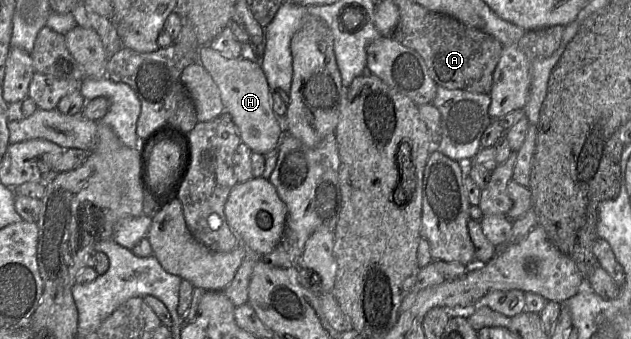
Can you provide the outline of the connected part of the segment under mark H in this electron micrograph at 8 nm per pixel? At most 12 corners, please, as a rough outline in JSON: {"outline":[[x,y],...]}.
{"outline":[[209,45],[197,61],[241,141],[262,155],[285,133],[260,61]]}

